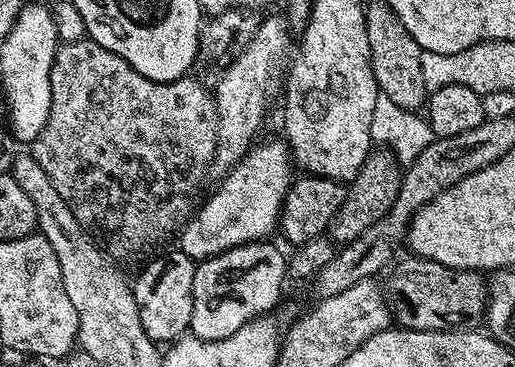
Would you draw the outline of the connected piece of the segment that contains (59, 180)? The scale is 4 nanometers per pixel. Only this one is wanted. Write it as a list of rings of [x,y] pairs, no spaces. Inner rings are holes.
[[[82,39],[83,41],[71,41],[60,44],[55,53],[53,67],[49,75],[49,87],[51,88],[51,102],[49,103],[49,119],[45,119],[45,127],[41,135],[33,142],[33,155],[39,166],[49,175],[53,187],[57,187],[57,195],[65,199],[69,211],[83,224],[84,229],[92,234],[100,246],[112,258],[131,257],[138,249],[151,245],[155,237],[151,234],[154,227],[155,212],[162,207],[163,201],[170,199],[174,193],[187,193],[195,189],[203,181],[203,176],[208,176],[211,161],[215,158],[217,147],[217,107],[212,90],[207,89],[199,81],[194,81],[191,75],[178,77],[176,81],[154,81],[145,75],[141,75],[128,61],[121,59],[113,51],[101,47],[96,41]]]

